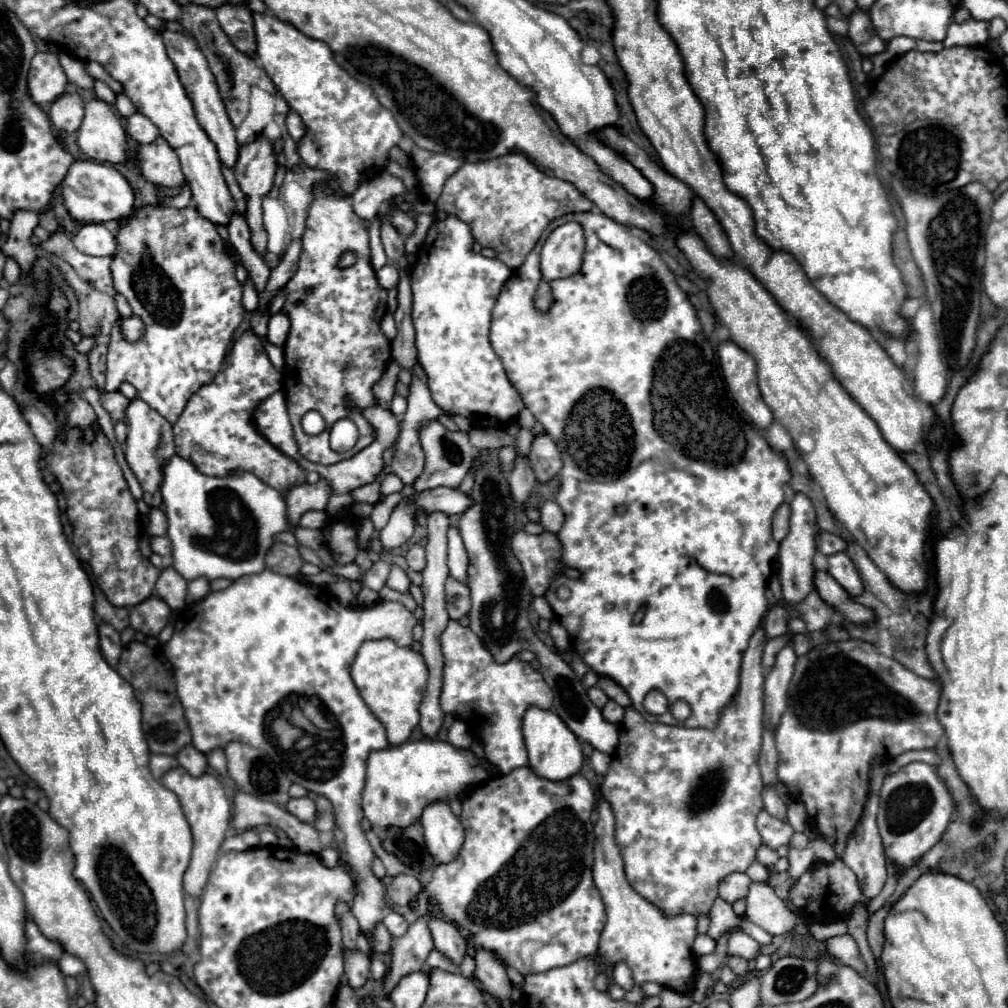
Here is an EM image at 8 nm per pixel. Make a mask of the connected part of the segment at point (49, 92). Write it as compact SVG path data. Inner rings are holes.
M38 52L32 58L32 66L28 72L28 92L36 104L54 102L64 94L66 74L60 66L58 54L54 52Z

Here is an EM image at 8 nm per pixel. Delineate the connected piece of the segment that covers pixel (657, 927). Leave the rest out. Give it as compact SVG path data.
M598 800L598 822L594 826L594 884L600 890L606 906L606 926L598 944L598 958L612 970L616 962L624 962L636 982L656 982L674 992L690 992L692 978L696 978L696 962L692 954L692 942L696 938L696 918L690 914L664 916L654 904L634 892L624 876L624 862L614 842L614 814L610 804Z

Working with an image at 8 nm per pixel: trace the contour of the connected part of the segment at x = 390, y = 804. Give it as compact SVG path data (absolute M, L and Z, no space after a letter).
M408 740L404 746L376 750L368 756L366 786L362 792L364 816L374 828L388 830L388 826L412 826L422 816L422 810L438 800L452 800L466 788L490 780L498 768L488 760L478 760L472 750L456 748L442 740Z

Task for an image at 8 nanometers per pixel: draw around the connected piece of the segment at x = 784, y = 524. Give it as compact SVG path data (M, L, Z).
M782 502L774 514L774 520L772 520L772 534L774 534L774 540L780 542L786 538L788 530L790 530L790 504L788 502Z

